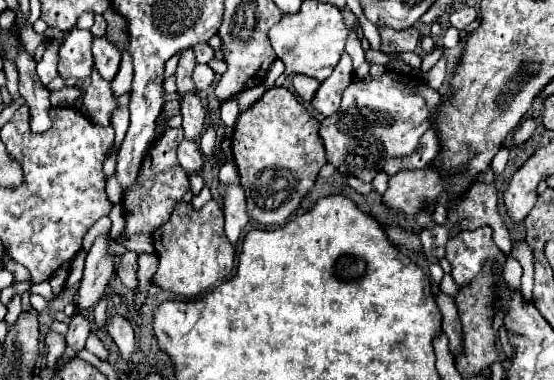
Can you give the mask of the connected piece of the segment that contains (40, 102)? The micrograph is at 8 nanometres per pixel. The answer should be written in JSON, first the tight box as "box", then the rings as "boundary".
{"box":[16,48,52,132],"boundary":[[[24,48],[16,58],[16,68],[20,72],[20,94],[30,108],[32,132],[46,132],[48,128],[52,128],[52,118],[48,116],[52,108],[50,92],[40,84],[36,76],[36,62]]]}

